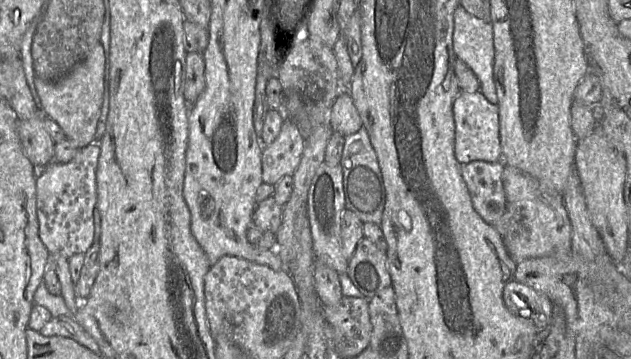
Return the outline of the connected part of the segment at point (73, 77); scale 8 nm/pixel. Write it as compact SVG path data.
M99 42L80 63L75 65L70 72L57 81L43 80L36 75L34 83L42 102L42 115L52 118L64 131L66 139L69 139L78 148L83 148L91 143L99 143L95 140L96 128L101 114L104 94L104 47Z

